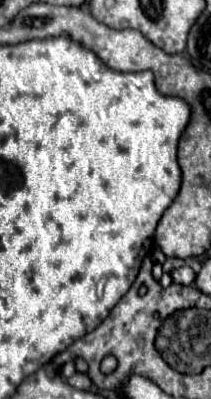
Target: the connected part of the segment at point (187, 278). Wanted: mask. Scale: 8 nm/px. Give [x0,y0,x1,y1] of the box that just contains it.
[171,265,195,285]

